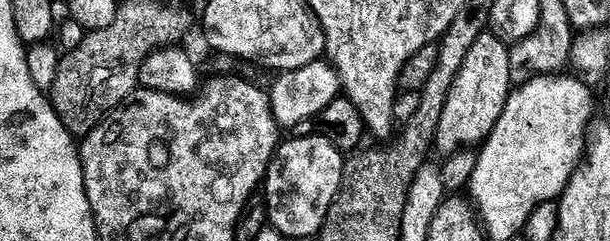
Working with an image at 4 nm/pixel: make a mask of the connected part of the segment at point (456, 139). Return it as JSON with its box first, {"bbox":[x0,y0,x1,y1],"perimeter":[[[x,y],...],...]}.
{"bbox":[437,31,512,153],"perimeter":[[[489,31],[478,34],[478,40],[464,59],[456,77],[444,115],[440,118],[437,148],[454,153],[465,145],[481,146],[496,127],[500,115],[506,109],[506,101],[512,92],[510,79],[511,46],[504,44]]]}

